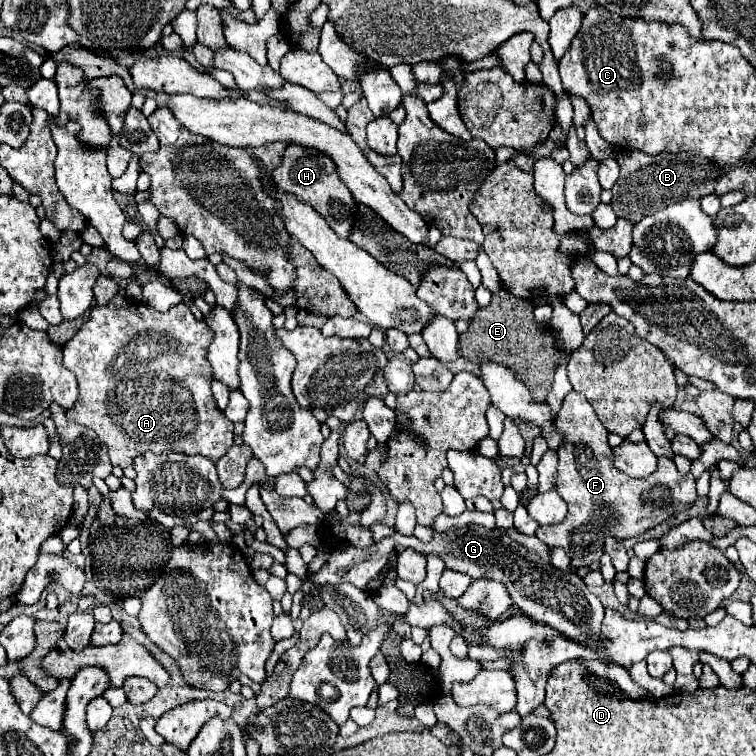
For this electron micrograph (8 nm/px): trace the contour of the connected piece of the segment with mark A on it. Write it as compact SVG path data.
M115 295L105 307L93 307L89 321L63 347L63 365L79 383L77 403L67 411L67 419L93 429L107 445L111 465L121 469L131 467L133 457L145 451L205 455L217 461L233 445L233 423L215 407L211 393L213 375L207 363L209 343L211 329L195 319L185 303L159 312L145 303L129 303L125 297Z

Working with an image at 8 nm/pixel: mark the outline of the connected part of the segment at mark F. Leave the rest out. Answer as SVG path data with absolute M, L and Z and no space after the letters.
M575 391L569 393L563 399L555 421L559 423L559 431L567 435L567 443L563 443L557 453L559 465L555 489L567 501L569 513L559 525L539 527L535 531L535 537L539 537L545 545L561 547L571 559L583 559L597 551L605 543L607 535L617 539L643 535L647 529L695 503L695 477L691 473L681 475L675 463L667 457L661 457L657 471L645 479L633 479L615 469L611 463L611 447L607 445L609 433L583 395Z

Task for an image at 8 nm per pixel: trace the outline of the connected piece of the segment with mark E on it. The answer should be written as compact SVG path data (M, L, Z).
M501 289L493 295L491 305L477 311L475 319L471 319L469 329L459 337L459 351L465 359L471 359L479 365L479 359L495 359L495 363L503 363L531 387L531 395L545 403L545 395L551 389L551 379L555 365L561 357L557 347L553 345L553 335L547 333L547 325L535 321L531 313L531 305L525 299L509 295L509 291Z

